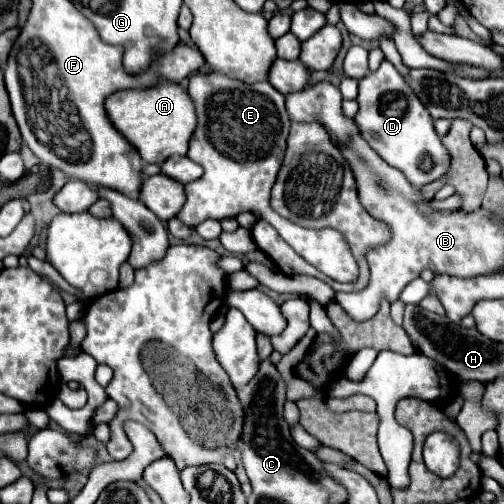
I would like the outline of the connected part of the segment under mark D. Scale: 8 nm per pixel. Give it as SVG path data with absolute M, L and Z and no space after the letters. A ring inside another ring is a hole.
M384 60L376 72L360 80L358 104L356 124L362 136L390 166L402 170L414 186L420 188L448 172L450 154L434 130L434 118L424 110L420 98L416 98L412 88L388 60Z

